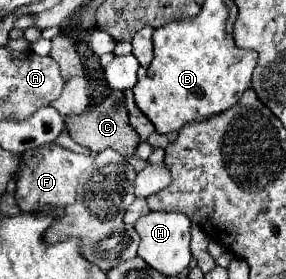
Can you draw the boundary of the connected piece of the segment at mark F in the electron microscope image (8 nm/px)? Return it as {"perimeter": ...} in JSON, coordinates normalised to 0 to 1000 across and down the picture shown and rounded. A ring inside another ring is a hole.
{"perimeter":[[[161,516],[147,530],[133,530],[77,588],[77,616],[70,616],[70,638],[56,659],[56,731],[70,738],[77,760],[133,760],[154,738],[224,746],[238,731],[259,731],[273,638],[308,595],[322,595],[322,581],[329,581],[329,559],[266,552],[203,516]]]}

